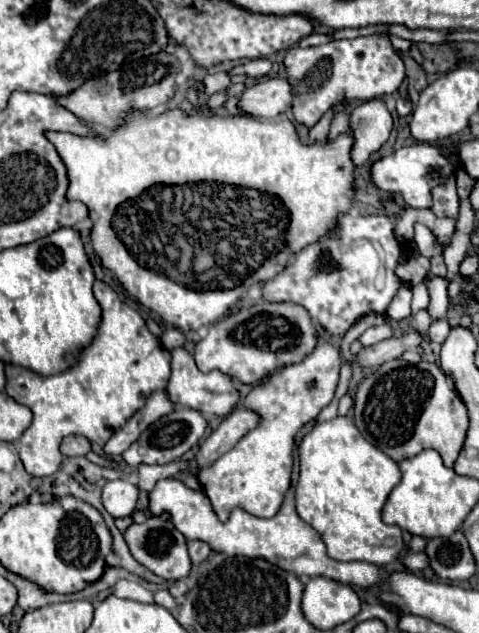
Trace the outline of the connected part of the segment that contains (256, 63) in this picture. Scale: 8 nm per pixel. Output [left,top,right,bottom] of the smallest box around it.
[229,59,271,77]

